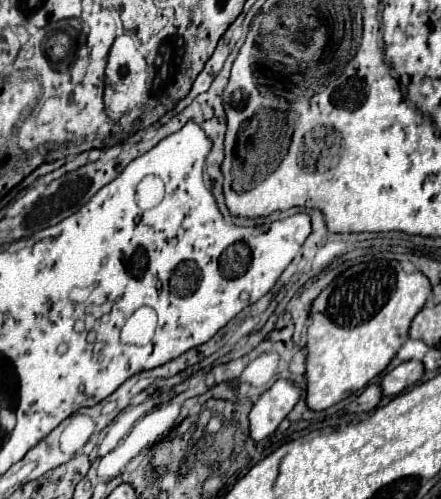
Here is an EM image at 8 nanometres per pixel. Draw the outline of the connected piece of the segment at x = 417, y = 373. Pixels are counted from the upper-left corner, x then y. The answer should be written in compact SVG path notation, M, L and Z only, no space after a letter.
M409 360L409 362L399 364L397 368L393 368L391 372L381 376L379 386L381 386L383 396L397 396L405 388L413 386L421 378L421 374L423 374L423 364L417 360Z

